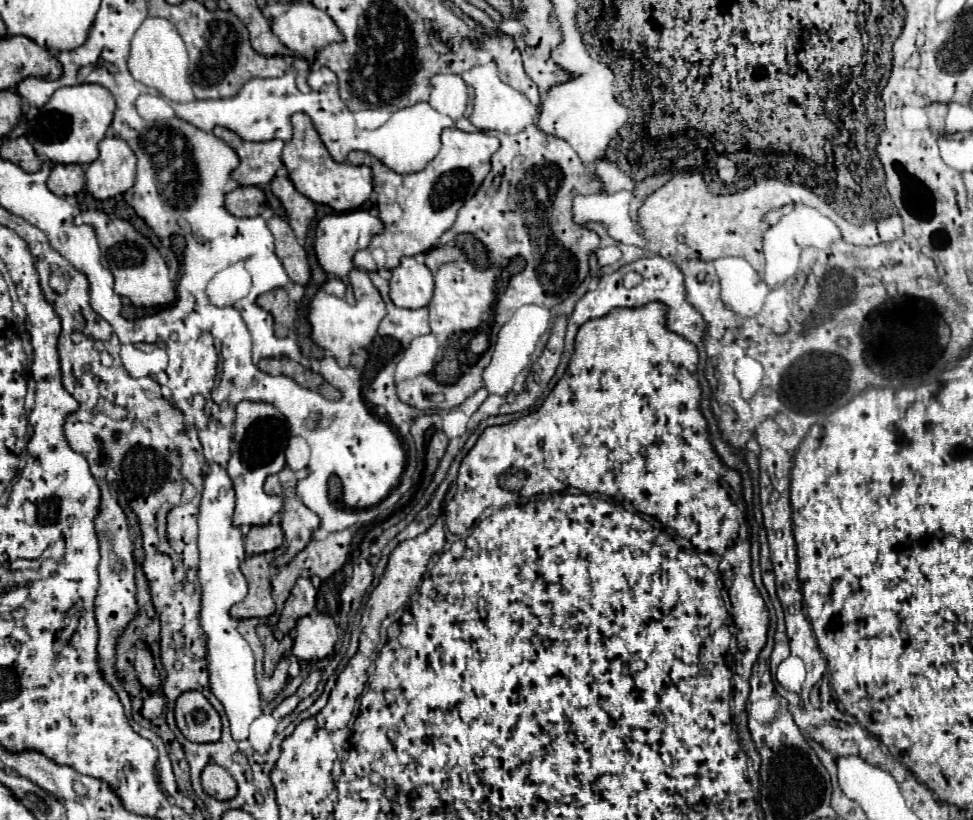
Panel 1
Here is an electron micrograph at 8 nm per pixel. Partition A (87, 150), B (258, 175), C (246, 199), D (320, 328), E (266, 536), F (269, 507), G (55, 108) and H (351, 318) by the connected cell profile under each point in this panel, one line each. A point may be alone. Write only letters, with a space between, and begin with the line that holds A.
A G
B
C
D H
E
F

